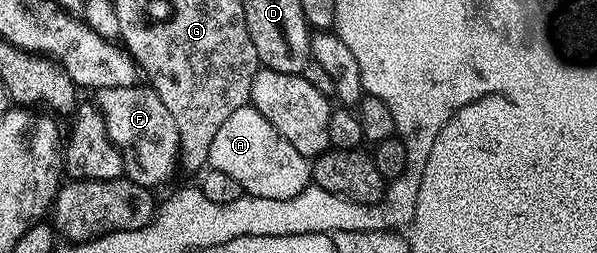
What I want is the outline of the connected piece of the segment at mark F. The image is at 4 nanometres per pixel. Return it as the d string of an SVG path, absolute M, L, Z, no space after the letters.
M125 84L118 88L106 86L97 89L94 105L100 111L110 140L120 151L126 152L124 174L127 178L139 186L157 188L156 186L162 185L171 174L172 165L174 167L177 165L180 153L180 127L174 120L174 116L170 116L170 108L166 108L166 104L162 104L162 100L151 86L147 84L132 85L136 84Z

